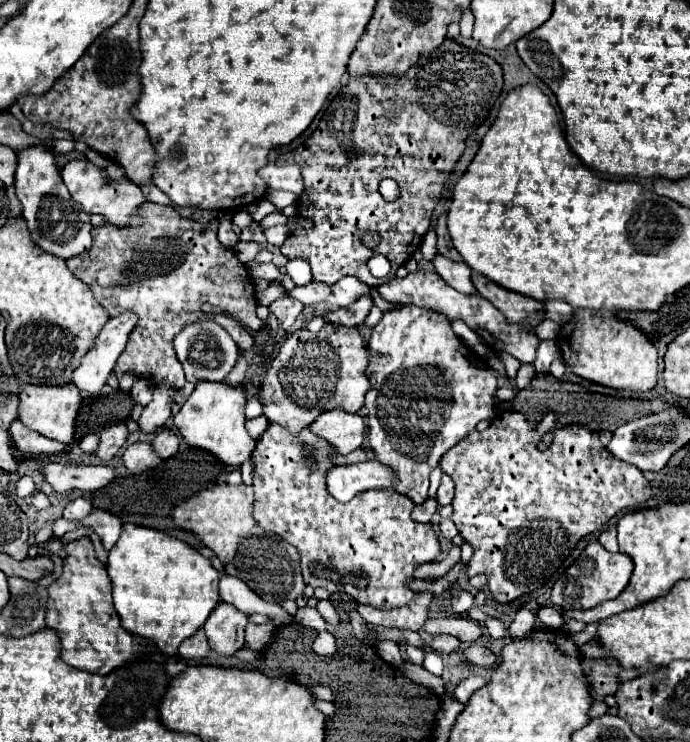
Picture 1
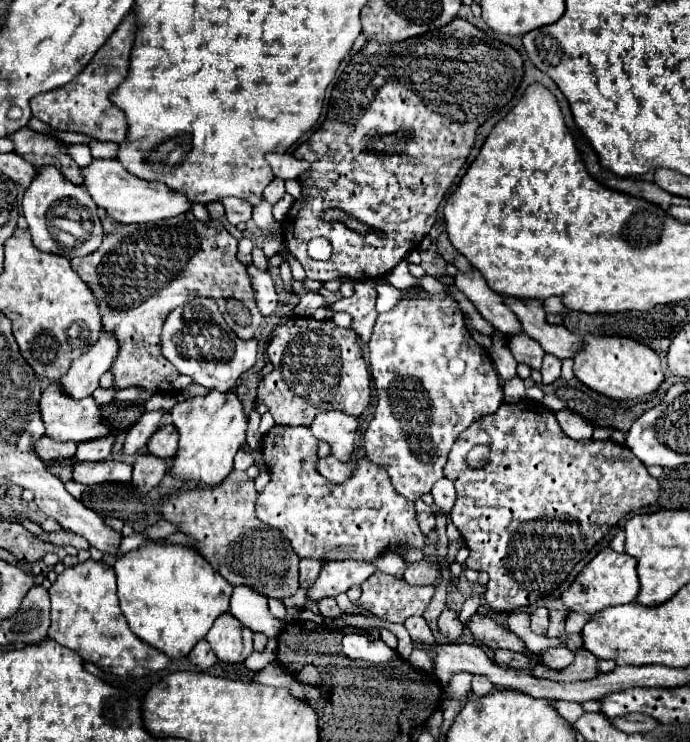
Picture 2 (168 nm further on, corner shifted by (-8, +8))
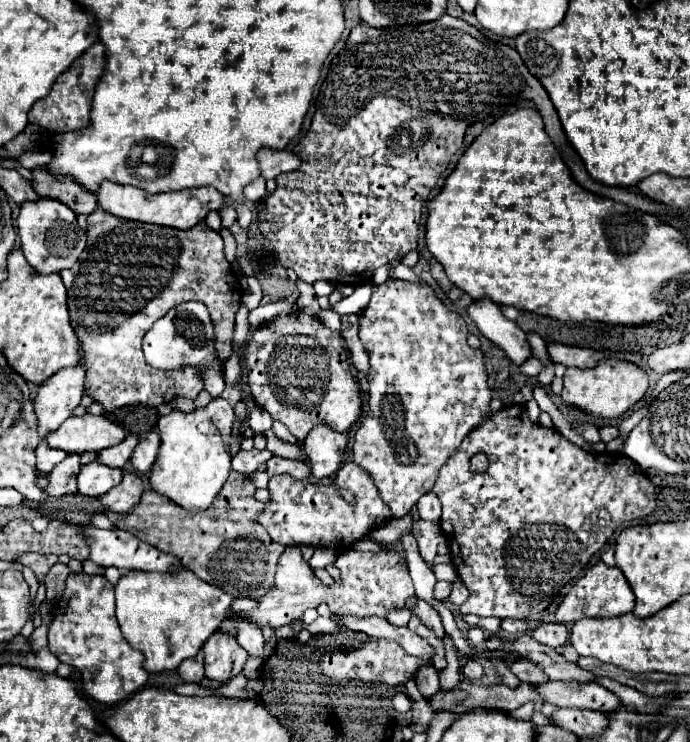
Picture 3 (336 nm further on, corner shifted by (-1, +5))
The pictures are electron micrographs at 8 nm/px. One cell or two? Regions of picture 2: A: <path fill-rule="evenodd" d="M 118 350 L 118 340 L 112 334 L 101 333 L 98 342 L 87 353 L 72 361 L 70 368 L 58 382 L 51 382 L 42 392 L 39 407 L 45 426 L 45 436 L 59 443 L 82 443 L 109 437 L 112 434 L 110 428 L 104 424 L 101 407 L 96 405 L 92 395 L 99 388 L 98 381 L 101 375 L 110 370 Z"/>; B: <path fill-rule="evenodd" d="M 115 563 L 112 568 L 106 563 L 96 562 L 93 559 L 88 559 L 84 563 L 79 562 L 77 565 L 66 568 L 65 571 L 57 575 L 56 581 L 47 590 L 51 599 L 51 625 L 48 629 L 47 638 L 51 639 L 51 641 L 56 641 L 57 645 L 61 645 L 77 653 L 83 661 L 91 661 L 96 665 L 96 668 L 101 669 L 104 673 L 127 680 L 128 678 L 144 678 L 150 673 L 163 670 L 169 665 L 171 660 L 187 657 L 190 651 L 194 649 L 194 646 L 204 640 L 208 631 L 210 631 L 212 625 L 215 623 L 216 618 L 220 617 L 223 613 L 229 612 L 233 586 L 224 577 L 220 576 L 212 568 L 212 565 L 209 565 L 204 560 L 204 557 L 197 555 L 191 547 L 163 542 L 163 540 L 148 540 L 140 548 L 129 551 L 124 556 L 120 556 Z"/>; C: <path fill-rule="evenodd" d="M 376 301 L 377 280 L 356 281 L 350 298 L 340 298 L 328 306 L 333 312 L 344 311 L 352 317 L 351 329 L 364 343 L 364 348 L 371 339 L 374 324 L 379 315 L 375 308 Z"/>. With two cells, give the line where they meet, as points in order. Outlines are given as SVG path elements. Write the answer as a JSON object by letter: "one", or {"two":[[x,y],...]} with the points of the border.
{"A":{"two":[[57,382],[57,386],[73,399],[91,396]]},"B":{"two":[[113,568],[116,575],[118,603],[129,628],[141,640],[163,652],[170,660]]},"C":"one"}

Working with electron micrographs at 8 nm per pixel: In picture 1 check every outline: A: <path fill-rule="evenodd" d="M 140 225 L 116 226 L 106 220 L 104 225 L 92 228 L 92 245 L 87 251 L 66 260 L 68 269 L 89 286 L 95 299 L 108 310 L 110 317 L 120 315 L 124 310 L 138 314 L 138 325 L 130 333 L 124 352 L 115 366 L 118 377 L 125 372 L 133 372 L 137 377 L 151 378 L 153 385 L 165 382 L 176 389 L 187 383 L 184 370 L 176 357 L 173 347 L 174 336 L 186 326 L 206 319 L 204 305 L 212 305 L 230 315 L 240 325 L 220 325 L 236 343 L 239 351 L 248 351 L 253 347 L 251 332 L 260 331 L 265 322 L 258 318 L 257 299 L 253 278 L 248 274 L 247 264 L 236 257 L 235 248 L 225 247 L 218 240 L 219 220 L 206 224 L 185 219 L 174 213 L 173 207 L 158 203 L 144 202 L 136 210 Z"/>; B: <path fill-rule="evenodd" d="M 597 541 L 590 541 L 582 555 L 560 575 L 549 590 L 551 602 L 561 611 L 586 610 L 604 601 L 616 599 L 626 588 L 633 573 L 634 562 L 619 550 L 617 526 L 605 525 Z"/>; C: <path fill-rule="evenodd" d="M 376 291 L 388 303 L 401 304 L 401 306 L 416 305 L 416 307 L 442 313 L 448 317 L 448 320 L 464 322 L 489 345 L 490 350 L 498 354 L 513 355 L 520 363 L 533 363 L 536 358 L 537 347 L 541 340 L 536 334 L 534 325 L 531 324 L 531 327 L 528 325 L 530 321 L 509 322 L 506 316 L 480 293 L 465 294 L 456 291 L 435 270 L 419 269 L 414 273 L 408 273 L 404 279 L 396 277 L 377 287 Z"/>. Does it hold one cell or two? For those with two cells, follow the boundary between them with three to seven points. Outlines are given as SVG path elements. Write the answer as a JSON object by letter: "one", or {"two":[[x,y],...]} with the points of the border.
{"A":"one","B":{"two":[[597,541],[611,552],[619,550]]},"C":"one"}

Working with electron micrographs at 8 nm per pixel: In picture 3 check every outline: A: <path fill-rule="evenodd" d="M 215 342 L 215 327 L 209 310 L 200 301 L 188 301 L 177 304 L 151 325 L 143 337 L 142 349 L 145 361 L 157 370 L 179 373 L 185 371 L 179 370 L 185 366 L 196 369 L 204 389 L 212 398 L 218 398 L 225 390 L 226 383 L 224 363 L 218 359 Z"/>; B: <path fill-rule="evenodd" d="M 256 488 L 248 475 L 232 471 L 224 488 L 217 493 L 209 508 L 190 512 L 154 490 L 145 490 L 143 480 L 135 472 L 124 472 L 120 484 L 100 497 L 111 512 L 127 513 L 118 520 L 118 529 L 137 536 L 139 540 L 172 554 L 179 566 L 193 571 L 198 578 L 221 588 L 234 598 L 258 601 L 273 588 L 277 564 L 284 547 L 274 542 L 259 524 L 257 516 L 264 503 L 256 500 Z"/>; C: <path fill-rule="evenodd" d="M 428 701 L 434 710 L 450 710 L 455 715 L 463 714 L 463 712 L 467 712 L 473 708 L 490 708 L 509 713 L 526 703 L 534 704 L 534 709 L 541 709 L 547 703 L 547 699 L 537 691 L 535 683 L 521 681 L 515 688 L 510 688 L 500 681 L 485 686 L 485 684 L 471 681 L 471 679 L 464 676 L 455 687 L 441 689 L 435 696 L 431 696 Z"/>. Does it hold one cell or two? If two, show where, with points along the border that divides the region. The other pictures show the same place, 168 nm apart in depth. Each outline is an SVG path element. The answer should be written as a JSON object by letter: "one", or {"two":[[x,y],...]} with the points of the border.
{"A":"one","B":{"two":[[145,490],[137,502],[127,513]]},"C":"one"}

